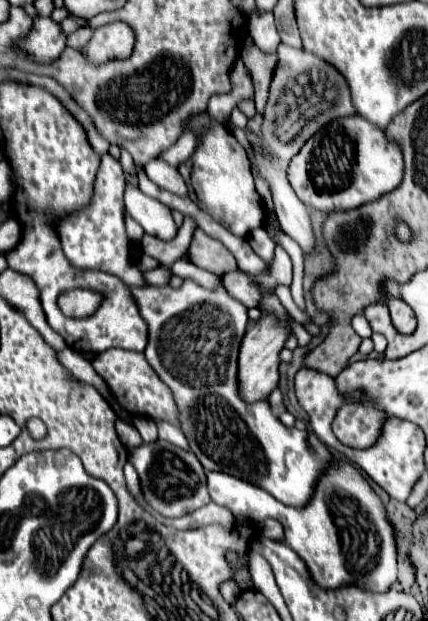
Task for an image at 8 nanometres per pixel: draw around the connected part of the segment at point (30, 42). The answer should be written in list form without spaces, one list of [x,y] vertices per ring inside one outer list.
[[[50,16],[36,18],[32,32],[24,42],[20,42],[20,48],[40,62],[52,62],[66,48],[66,38],[68,36],[62,30],[62,26]]]

